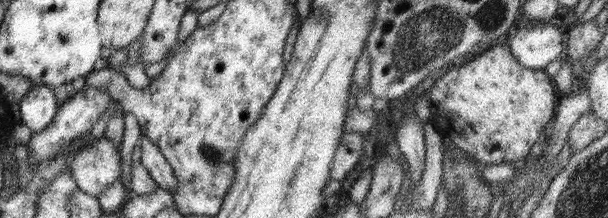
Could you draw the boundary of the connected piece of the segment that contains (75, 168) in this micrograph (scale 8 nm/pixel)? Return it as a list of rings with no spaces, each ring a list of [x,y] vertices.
[[[107,138],[95,139],[85,149],[77,151],[69,161],[72,179],[78,185],[78,189],[98,198],[98,195],[109,188],[121,175],[120,151],[116,149],[114,143]]]

